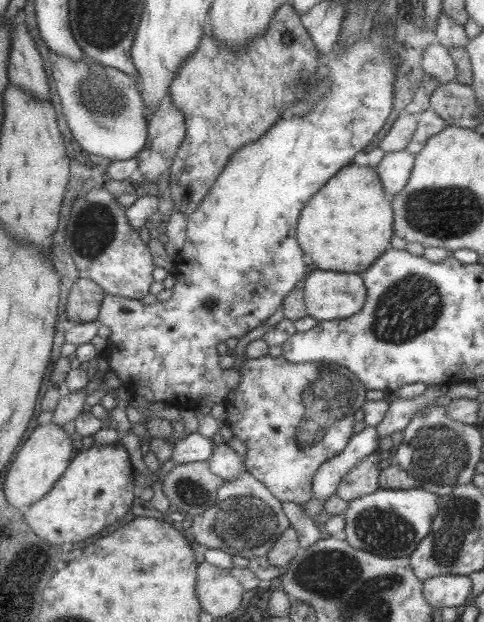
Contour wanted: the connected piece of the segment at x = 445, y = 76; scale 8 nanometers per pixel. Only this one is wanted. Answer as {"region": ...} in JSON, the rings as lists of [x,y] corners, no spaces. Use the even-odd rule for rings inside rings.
{"region":[[[430,44],[424,51],[421,59],[424,74],[438,80],[439,83],[453,81],[457,74],[456,66],[443,45]]]}

